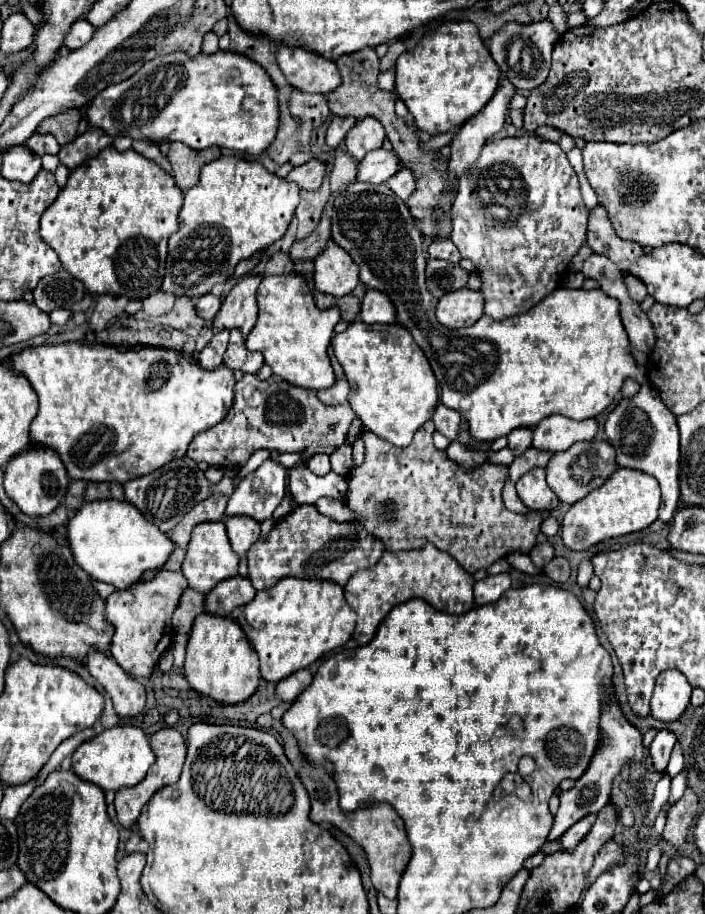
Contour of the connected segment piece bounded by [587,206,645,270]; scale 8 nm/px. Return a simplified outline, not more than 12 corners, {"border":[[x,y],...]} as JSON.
{"border":[[601,206],[589,210],[587,244],[627,270],[641,246],[621,240]]}

